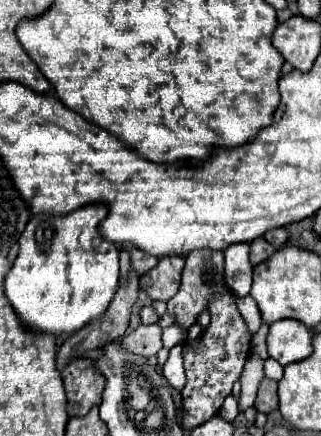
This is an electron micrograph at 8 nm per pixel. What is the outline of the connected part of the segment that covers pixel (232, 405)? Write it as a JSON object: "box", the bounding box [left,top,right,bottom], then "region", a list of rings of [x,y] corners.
{"box":[220,396,238,420],"region":[[[228,396],[220,408],[220,414],[226,416],[228,420],[236,420],[238,416],[238,400],[234,396]]]}

